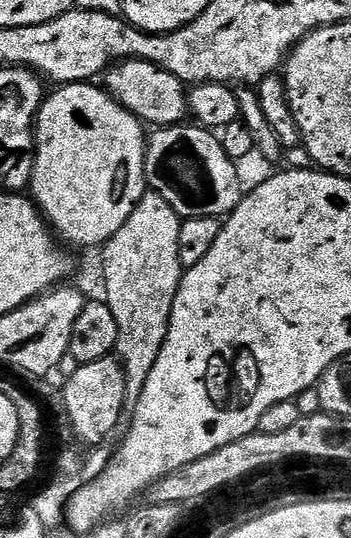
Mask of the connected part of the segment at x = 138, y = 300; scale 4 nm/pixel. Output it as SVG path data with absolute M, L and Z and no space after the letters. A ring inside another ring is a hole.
M150 189L144 190L141 201L129 213L129 221L117 229L113 238L104 243L103 254L103 283L107 286L105 301L109 309L113 309L113 318L117 321L119 330L119 345L117 358L122 363L127 375L128 392L138 393L145 385L157 355L161 353L161 345L165 345L165 337L169 329L169 317L173 313L173 301L179 292L179 283L183 279L184 268L179 260L179 214L161 197L161 193Z

